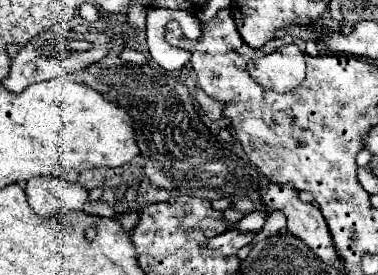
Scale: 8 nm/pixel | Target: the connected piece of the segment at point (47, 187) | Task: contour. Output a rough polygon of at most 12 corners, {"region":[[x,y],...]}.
{"region":[[53,178],[27,180],[31,210],[65,220],[89,202],[85,188]]}

